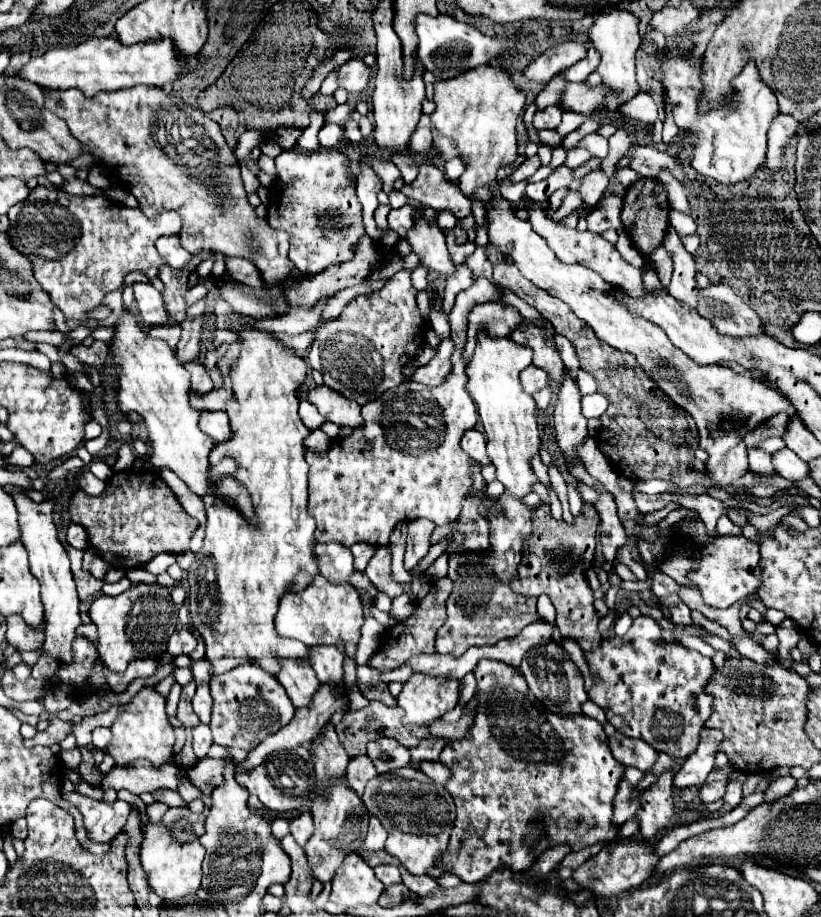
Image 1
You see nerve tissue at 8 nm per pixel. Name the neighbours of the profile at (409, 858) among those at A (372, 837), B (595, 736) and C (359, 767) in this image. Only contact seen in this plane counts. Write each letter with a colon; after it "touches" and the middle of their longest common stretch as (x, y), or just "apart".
A: touches (383, 825)
B: touches (453, 825)
C: touches (366, 784)

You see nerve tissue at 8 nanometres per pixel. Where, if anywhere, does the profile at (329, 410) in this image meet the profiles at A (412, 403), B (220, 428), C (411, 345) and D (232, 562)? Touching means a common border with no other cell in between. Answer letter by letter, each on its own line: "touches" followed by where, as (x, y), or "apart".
A: touches (362, 418)
B: apart
C: touches (343, 394)
D: touches (296, 393)

